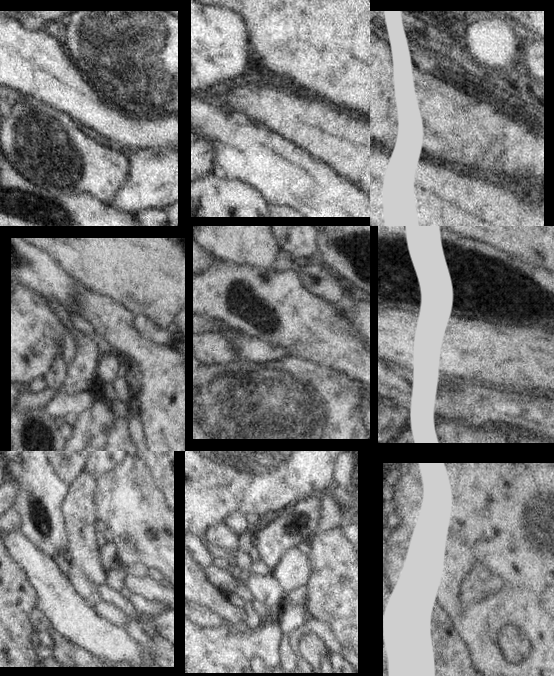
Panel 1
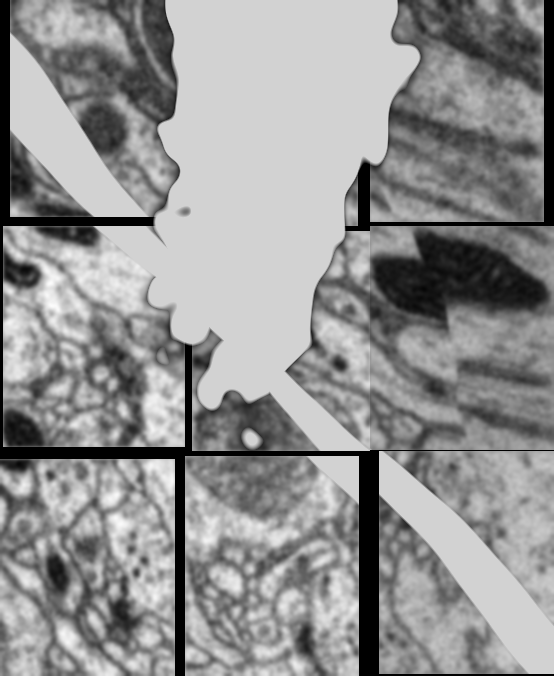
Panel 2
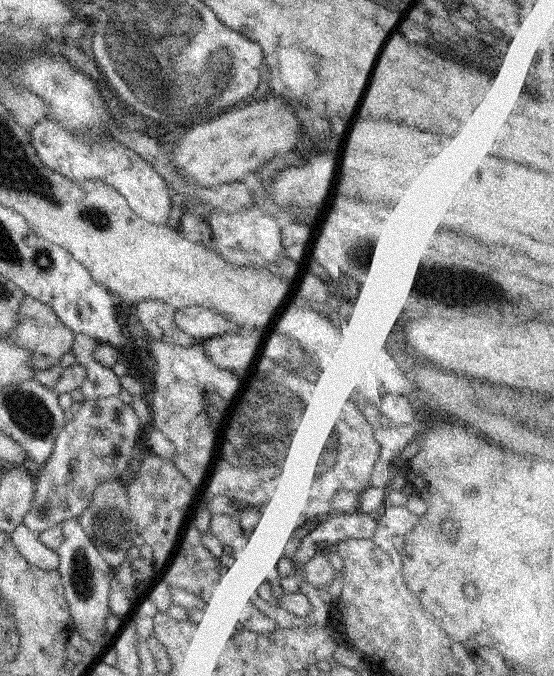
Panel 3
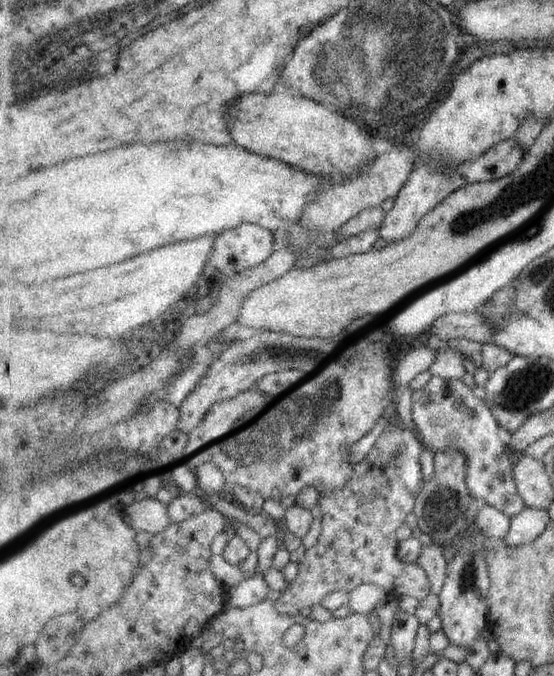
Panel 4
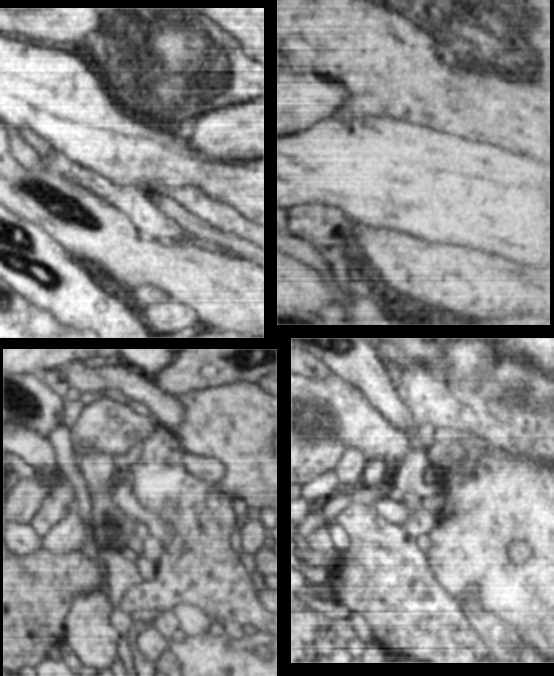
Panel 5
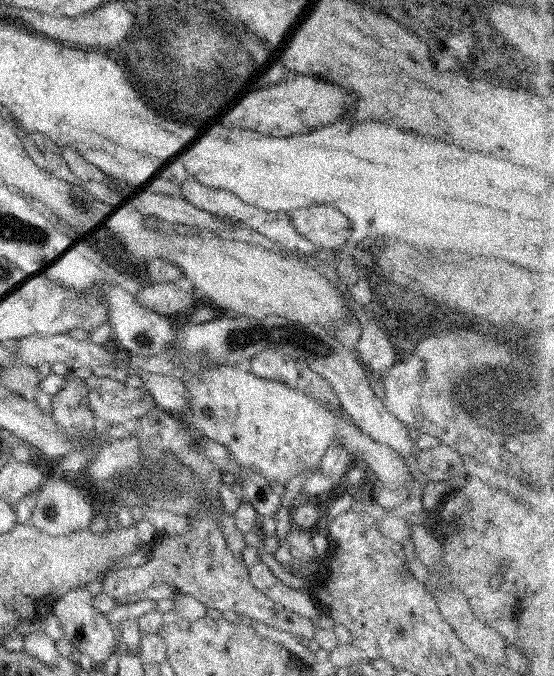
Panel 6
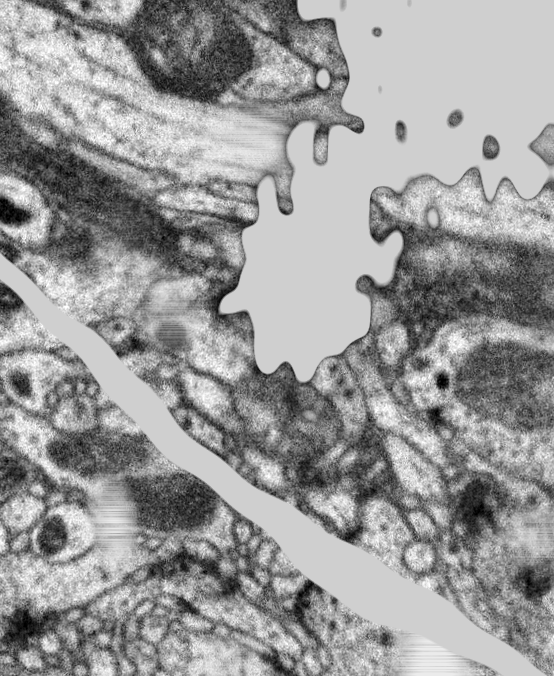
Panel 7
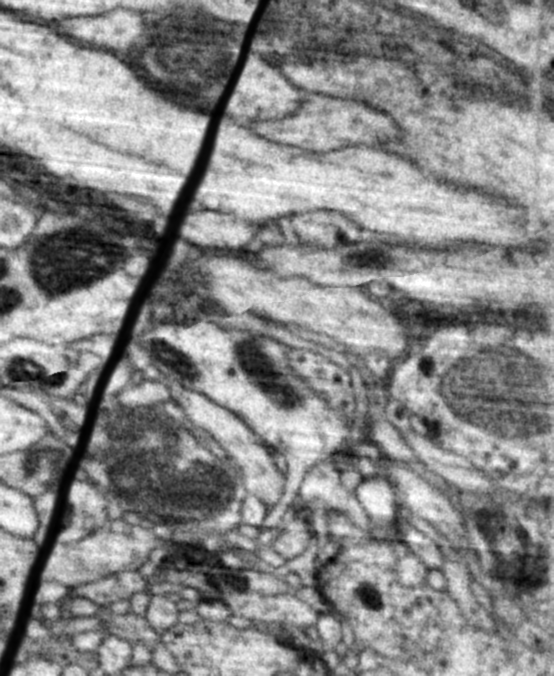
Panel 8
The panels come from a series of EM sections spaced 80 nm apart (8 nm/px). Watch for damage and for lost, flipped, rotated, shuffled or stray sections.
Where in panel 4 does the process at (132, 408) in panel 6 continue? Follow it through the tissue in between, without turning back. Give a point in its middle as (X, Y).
(447, 414)

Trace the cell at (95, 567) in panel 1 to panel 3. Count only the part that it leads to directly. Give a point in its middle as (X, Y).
(108, 522)

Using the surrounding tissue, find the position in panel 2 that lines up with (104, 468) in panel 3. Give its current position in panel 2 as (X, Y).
(80, 489)

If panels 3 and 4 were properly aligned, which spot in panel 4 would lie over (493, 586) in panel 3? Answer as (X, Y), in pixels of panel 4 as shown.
(47, 574)

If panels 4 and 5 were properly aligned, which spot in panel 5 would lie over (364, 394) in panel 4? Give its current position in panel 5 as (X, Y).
(185, 416)

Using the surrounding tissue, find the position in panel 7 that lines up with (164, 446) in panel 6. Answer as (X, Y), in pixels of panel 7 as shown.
(165, 466)

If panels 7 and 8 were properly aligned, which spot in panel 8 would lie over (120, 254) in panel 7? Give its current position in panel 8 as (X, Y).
(117, 277)

